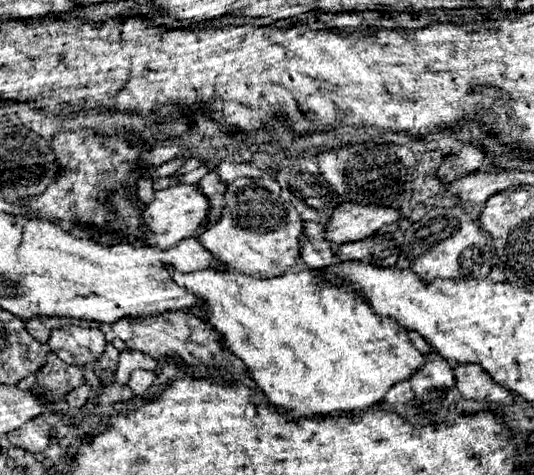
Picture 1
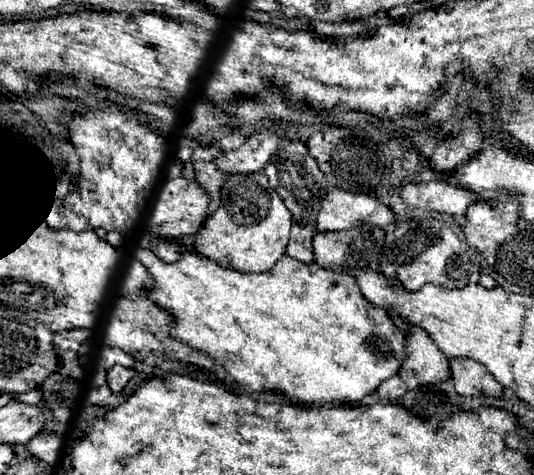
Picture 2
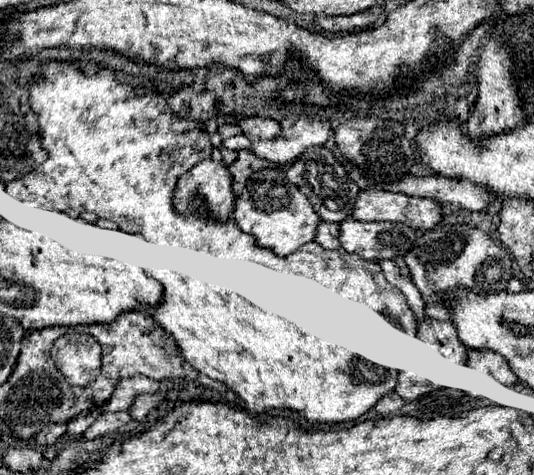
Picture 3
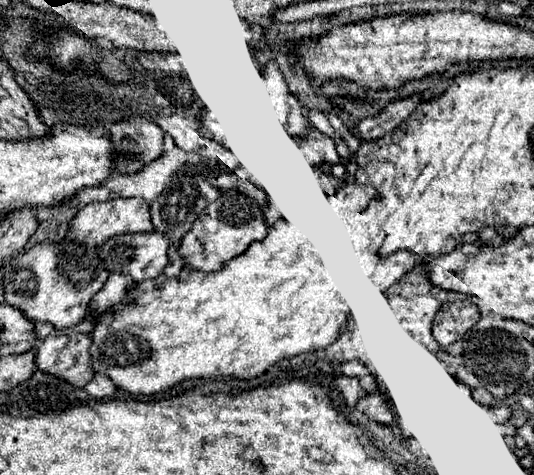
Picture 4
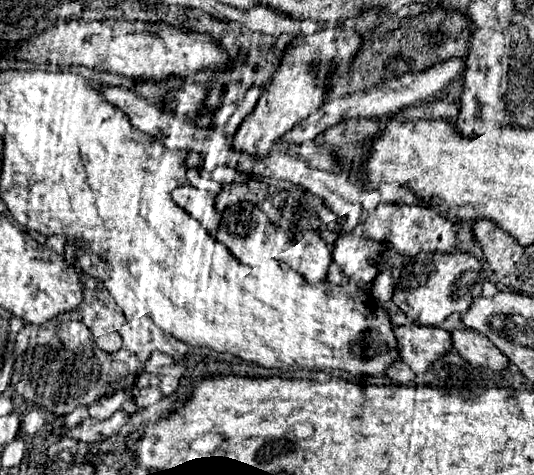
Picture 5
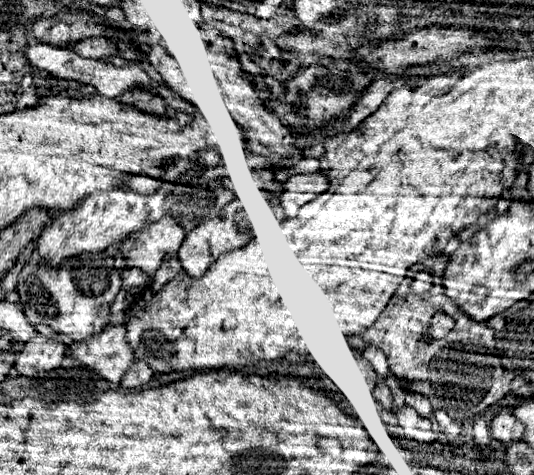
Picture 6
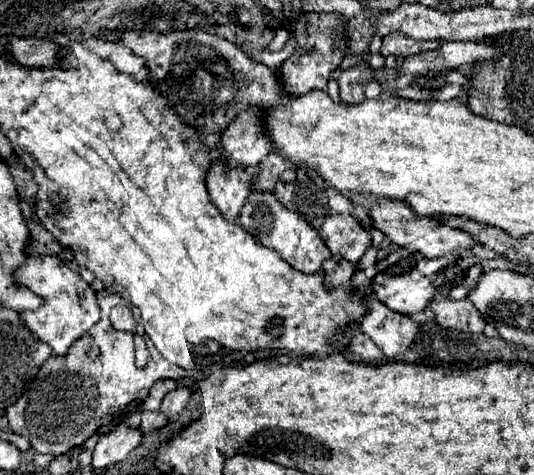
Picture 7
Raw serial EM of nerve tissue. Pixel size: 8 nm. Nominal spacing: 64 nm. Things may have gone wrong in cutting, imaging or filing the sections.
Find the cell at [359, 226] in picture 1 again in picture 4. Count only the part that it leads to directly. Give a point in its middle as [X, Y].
[95, 225]

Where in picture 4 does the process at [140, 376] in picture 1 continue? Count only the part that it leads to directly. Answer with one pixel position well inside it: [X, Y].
[350, 387]

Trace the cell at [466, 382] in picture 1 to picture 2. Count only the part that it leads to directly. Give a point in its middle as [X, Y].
[468, 377]

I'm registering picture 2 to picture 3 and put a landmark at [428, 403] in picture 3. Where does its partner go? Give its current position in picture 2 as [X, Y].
[423, 390]

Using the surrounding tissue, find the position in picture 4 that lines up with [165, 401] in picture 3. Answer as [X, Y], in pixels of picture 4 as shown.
[337, 384]

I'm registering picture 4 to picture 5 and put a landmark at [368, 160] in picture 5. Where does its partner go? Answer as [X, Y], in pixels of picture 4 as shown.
[124, 148]

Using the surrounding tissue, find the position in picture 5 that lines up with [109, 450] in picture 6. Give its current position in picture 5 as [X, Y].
[432, 432]

